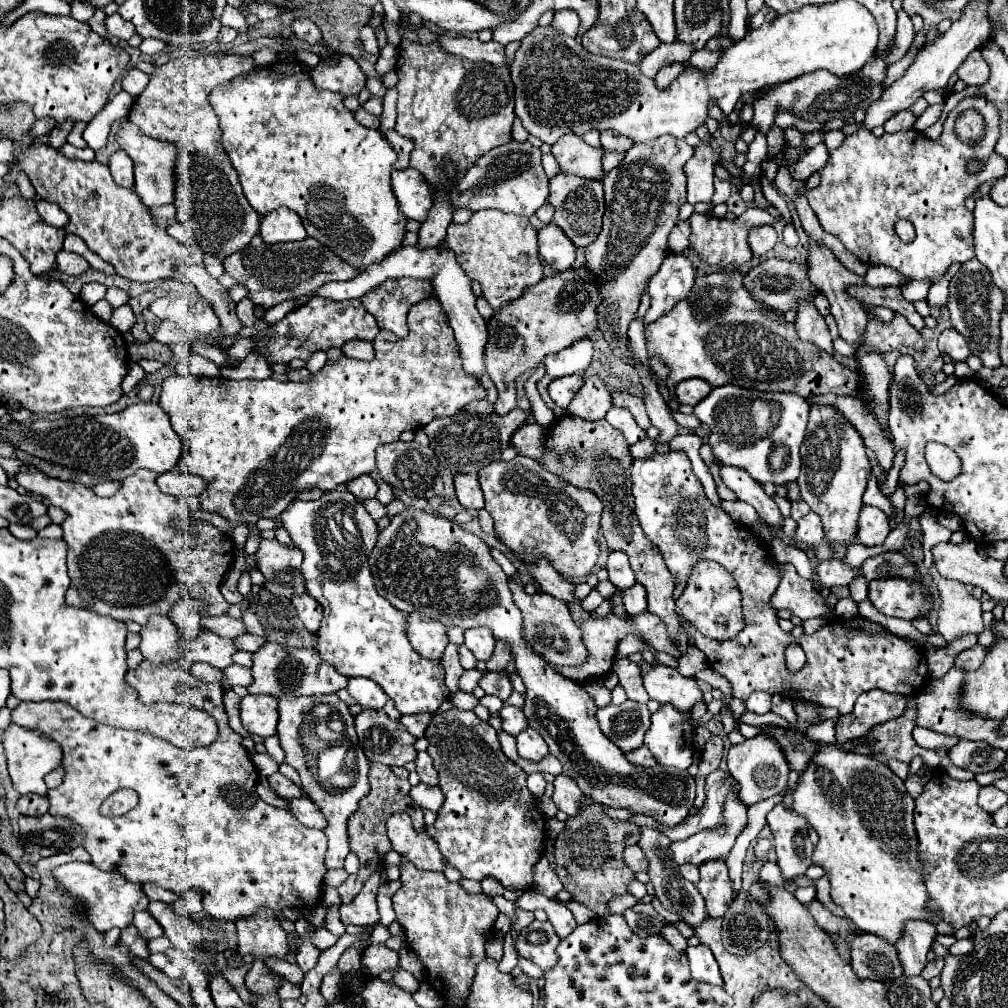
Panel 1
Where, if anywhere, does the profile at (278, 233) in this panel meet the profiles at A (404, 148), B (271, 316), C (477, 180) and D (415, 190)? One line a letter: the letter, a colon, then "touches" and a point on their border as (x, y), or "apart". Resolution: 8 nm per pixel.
A: apart
B: apart
C: apart
D: apart

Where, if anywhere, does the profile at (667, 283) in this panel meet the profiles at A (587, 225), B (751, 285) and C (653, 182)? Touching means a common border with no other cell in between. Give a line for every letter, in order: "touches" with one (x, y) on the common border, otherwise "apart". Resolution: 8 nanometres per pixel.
A: apart
B: apart
C: touches (656, 272)

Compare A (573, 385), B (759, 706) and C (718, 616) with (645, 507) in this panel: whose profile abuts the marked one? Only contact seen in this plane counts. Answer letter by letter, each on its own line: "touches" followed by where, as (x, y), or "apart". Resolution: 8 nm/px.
A: apart
B: touches (760, 691)
C: touches (738, 591)

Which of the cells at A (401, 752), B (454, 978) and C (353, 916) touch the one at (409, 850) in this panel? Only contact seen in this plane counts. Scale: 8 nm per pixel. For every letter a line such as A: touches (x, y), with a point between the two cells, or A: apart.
A: apart
B: touches (420, 868)
C: apart

